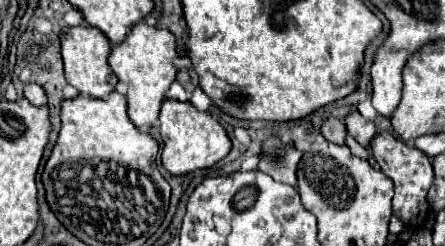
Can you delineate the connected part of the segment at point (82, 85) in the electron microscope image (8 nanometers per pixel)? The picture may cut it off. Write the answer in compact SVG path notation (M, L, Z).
M66 27L60 33L60 45L62 45L62 59L64 59L64 71L66 81L76 87L80 93L86 93L90 97L106 99L116 89L118 77L112 73L108 65L108 55L112 53L112 43L108 43L108 37L100 33L96 27Z

